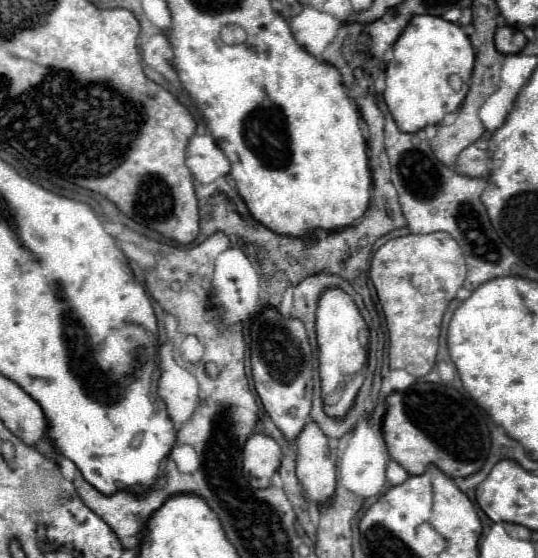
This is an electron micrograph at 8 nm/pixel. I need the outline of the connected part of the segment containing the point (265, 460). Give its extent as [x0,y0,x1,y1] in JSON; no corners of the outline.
[243,434,281,488]

